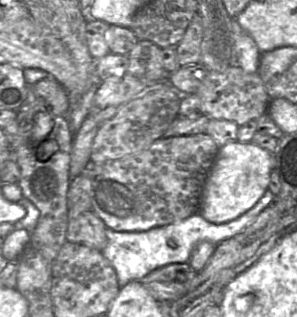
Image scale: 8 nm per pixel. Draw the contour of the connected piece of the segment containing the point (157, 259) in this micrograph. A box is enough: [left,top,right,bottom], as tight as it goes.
[101,190,276,288]

